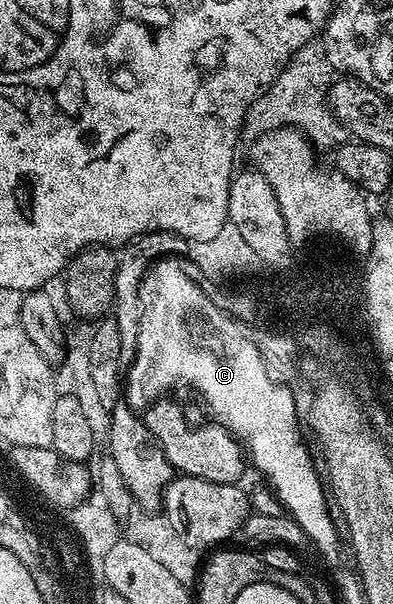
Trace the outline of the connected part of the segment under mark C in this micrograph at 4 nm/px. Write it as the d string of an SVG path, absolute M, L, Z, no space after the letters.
M162 259L155 262L144 276L140 284L141 321L137 328L139 346L135 349L135 362L130 362L129 376L125 381L125 404L128 409L145 411L154 401L166 398L170 389L196 389L203 396L205 404L211 408L216 422L228 429L245 446L249 461L260 469L272 491L279 497L284 510L305 531L308 542L328 561L335 565L339 561L339 529L331 522L331 513L327 510L329 497L325 485L319 482L319 473L303 446L303 437L299 434L300 414L291 417L291 401L296 397L287 397L283 389L275 389L271 381L267 381L267 373L263 373L263 365L259 365L259 357L255 357L255 349L251 345L243 345L243 341L235 341L231 337L231 329L223 329L223 325L215 325L219 333L210 335L203 345L209 349L195 349L199 345L199 333L195 333L195 318L199 314L207 317L211 313L212 298L207 298L199 290L199 285L178 265L175 259Z

